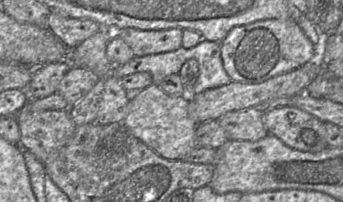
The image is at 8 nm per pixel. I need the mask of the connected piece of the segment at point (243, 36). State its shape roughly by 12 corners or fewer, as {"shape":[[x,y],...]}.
{"shape":[[292,17],[232,28],[221,42],[232,81],[297,69],[317,48]]}

